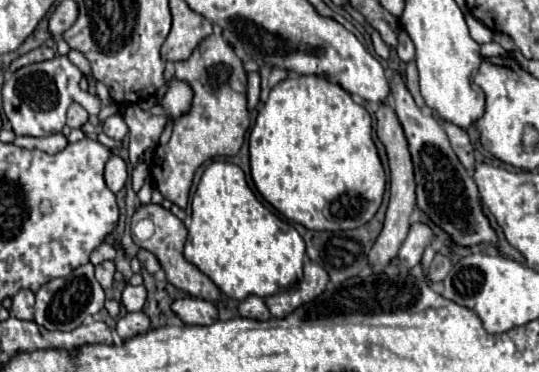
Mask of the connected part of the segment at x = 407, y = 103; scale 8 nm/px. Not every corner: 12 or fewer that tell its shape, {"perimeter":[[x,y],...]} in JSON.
{"perimeter":[[399,75],[391,105],[417,207],[455,245],[497,247],[473,175]]}

